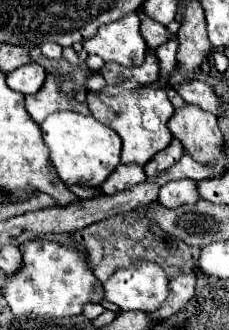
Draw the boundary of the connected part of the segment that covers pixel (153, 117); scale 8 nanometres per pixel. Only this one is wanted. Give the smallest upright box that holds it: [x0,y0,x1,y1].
[88,85,174,165]

